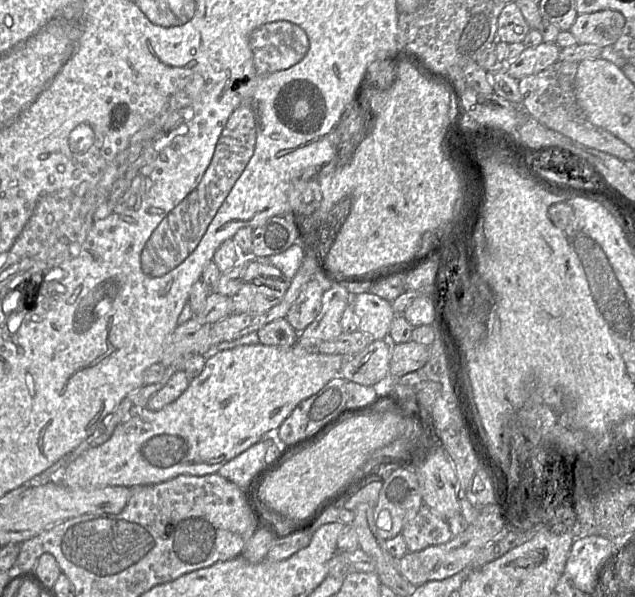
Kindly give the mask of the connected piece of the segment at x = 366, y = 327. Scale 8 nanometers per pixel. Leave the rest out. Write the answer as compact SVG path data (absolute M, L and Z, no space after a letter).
M370 292L351 297L351 305L357 317L357 329L374 340L388 337L396 316L391 302Z

